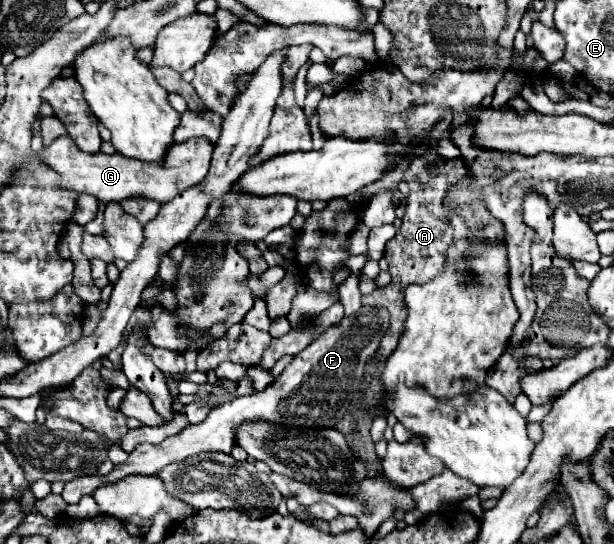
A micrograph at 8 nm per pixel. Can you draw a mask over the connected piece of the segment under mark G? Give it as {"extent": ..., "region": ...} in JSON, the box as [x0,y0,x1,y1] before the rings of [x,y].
{"extent":[42,136,214,204],"region":[[[60,136],[52,144],[48,144],[42,152],[42,160],[48,168],[60,174],[60,182],[56,188],[62,190],[74,190],[94,196],[100,204],[110,202],[124,202],[128,198],[144,198],[158,204],[170,202],[176,194],[188,190],[190,186],[200,184],[204,176],[208,174],[208,166],[212,160],[214,144],[208,138],[190,138],[186,142],[174,144],[168,150],[168,156],[164,158],[164,164],[148,164],[142,160],[132,160],[126,156],[114,154],[86,154],[82,152],[70,136]]]}

